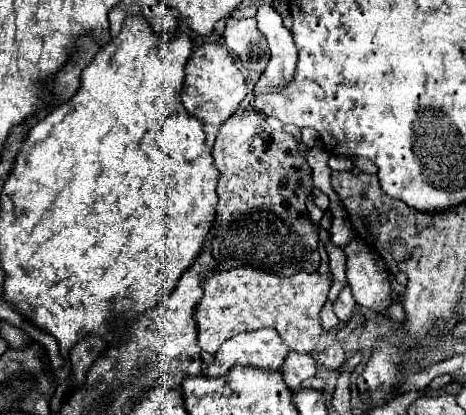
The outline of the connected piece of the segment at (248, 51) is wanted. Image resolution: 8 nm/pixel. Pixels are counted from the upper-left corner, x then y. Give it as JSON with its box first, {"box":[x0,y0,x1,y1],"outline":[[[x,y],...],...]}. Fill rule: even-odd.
{"box":[224,18,270,72],"outline":[[[228,18],[224,42],[232,54],[240,58],[244,68],[262,72],[270,60],[266,38],[256,28],[256,18]]]}

